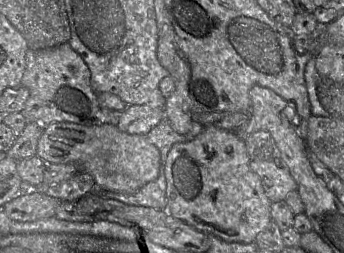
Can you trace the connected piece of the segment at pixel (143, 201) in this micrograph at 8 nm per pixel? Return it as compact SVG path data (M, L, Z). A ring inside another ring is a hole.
M162 167L156 180L147 183L134 194L124 195L99 188L96 190L99 190L100 195L106 199L113 199L126 205L149 207L164 211L167 205L166 187L167 183Z

